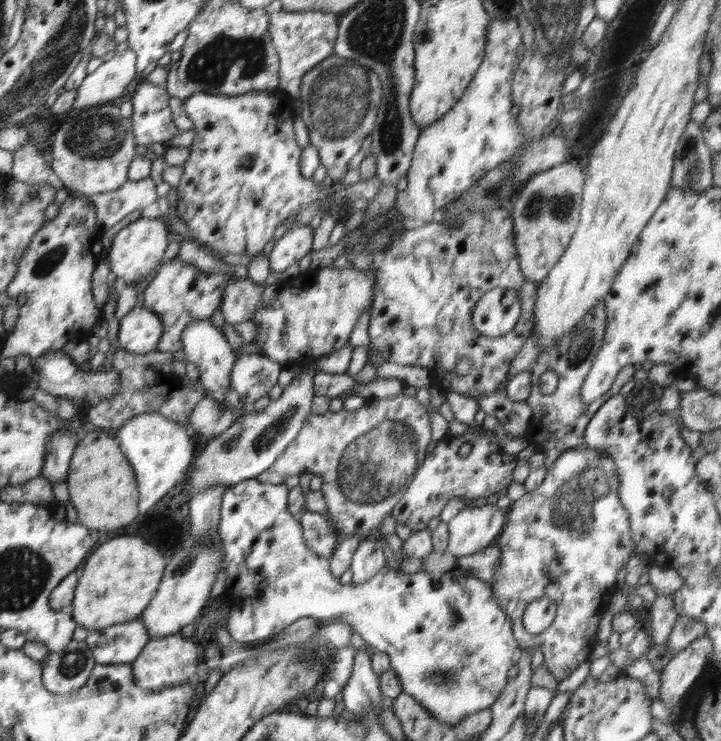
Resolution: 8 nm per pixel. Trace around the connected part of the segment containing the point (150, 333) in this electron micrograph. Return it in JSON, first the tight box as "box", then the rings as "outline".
{"box":[118,304,163,356],"outline":[[[140,304],[120,319],[118,343],[120,349],[135,356],[155,350],[162,336],[163,324],[160,317]]]}

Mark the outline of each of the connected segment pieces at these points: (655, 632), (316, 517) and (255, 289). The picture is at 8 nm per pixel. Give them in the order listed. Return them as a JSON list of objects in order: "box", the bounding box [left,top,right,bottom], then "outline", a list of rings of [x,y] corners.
[{"box":[649,594,678,645],"outline":[[[674,594],[660,596],[653,602],[649,610],[652,620],[649,636],[654,645],[667,642],[669,634],[678,620],[673,607],[673,599]]]},{"box":[299,511,341,559],"outline":[[[306,511],[299,522],[307,547],[318,556],[329,559],[337,546],[336,541],[339,541],[341,536],[333,529],[328,516],[320,512]]]},{"box":[221,277,264,324],"outline":[[[231,277],[227,280],[221,304],[222,316],[228,324],[244,324],[253,318],[261,302],[264,285],[257,285],[250,279],[238,280]]]}]

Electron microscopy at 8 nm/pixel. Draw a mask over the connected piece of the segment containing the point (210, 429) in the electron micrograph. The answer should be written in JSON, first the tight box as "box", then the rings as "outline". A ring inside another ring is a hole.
{"box":[186,396,236,437],"outline":[[[203,396],[189,415],[189,424],[186,426],[188,433],[216,437],[236,422],[234,413],[229,407],[221,408],[207,396]]]}

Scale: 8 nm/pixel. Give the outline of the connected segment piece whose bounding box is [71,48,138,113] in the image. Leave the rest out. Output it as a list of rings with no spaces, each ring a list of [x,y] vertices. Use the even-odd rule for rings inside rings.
[[[130,48],[104,61],[94,72],[87,74],[76,89],[76,100],[71,110],[78,113],[83,109],[113,102],[119,98],[138,71],[136,61],[137,54]]]

